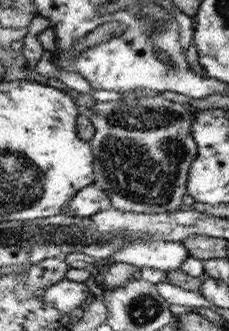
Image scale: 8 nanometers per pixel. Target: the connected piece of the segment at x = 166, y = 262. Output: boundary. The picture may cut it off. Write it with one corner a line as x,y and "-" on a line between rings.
137,240
122,247
111,262
128,263
138,268
155,268
156,270
181,270
184,262
193,255
180,242
167,240

